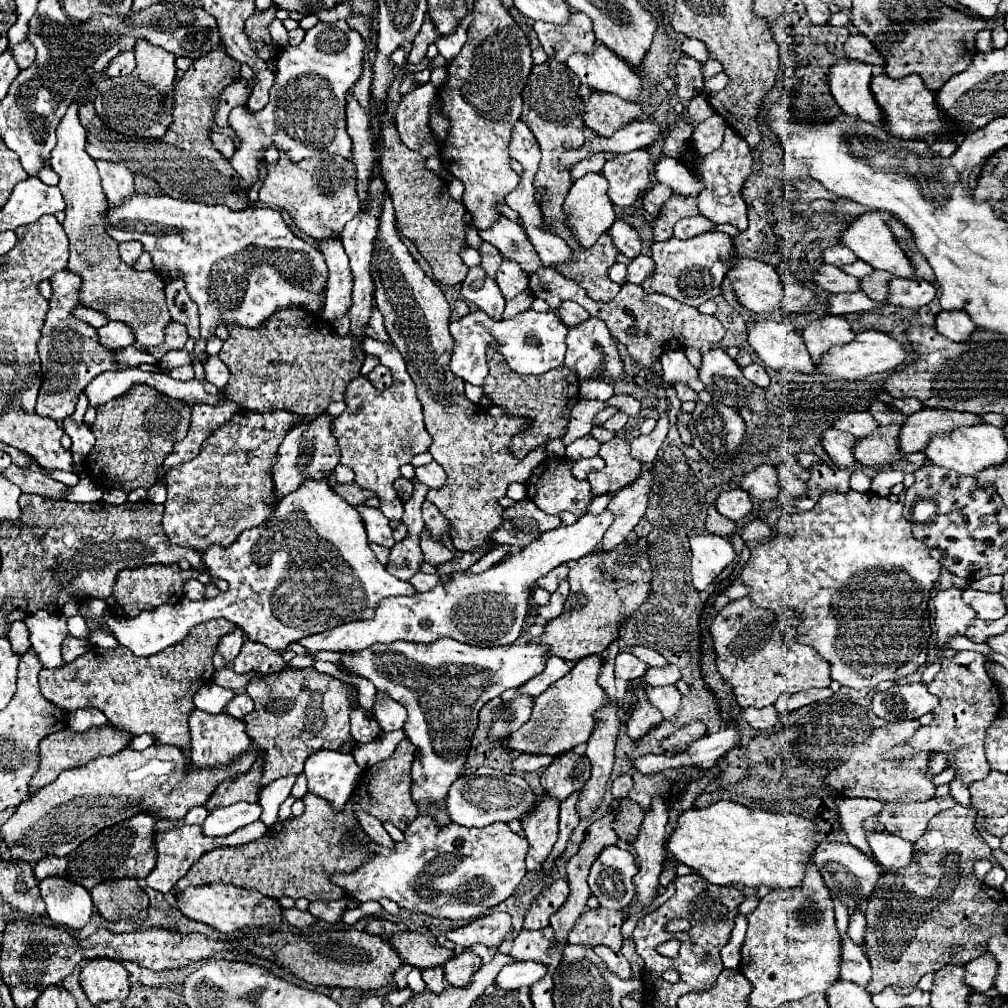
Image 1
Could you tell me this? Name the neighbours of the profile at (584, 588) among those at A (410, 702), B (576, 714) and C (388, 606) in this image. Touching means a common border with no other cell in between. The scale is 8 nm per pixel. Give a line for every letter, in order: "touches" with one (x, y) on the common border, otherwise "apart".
A: touches (542, 644)
B: touches (587, 656)
C: touches (580, 557)

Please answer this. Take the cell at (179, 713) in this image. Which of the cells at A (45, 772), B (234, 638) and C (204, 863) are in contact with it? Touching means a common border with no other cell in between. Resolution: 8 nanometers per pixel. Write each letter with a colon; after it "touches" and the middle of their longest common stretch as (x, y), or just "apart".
A: touches (122, 728)
B: touches (224, 634)
C: apart

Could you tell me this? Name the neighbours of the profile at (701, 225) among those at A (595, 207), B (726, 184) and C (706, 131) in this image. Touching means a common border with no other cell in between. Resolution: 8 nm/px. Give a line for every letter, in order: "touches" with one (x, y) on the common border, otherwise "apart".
A: apart
B: touches (707, 218)
C: apart

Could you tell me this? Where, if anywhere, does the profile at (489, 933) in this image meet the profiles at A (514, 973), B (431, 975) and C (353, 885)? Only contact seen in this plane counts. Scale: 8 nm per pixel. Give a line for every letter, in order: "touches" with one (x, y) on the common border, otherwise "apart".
A: apart
B: apart
C: touches (479, 917)

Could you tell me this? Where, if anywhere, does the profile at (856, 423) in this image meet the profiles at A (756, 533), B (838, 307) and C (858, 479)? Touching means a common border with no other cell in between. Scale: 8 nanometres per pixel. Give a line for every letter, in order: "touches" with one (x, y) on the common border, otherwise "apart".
A: apart
B: apart
C: apart

